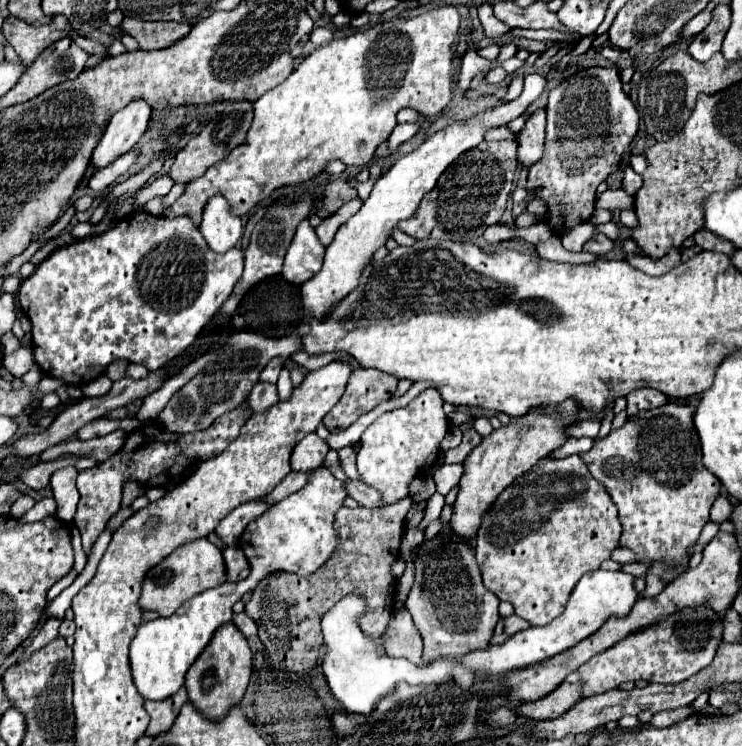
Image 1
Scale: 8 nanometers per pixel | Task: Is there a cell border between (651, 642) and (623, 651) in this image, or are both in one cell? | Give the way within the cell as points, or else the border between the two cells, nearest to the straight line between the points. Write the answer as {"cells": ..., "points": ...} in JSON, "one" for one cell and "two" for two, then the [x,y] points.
{"cells":"one","points":[[627,646]]}

